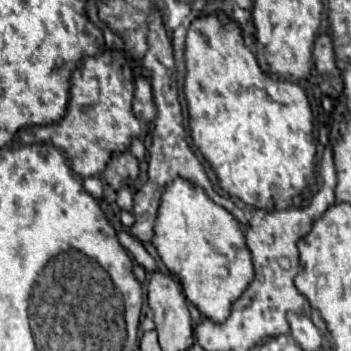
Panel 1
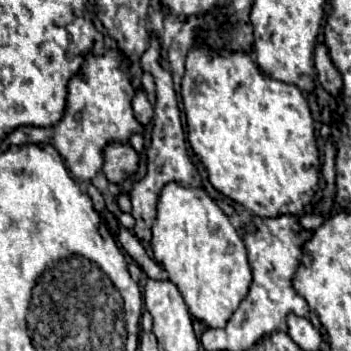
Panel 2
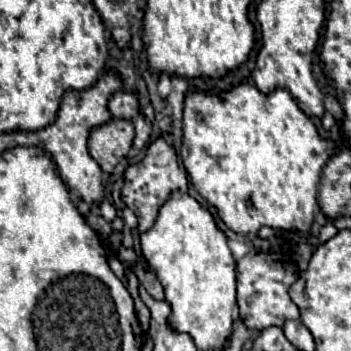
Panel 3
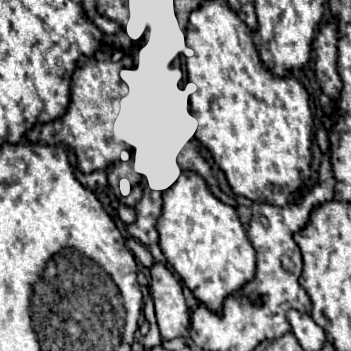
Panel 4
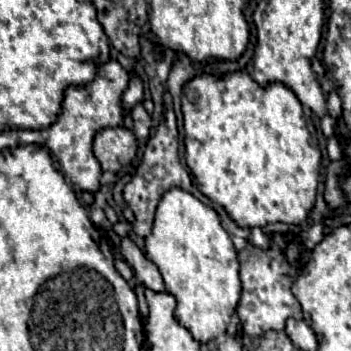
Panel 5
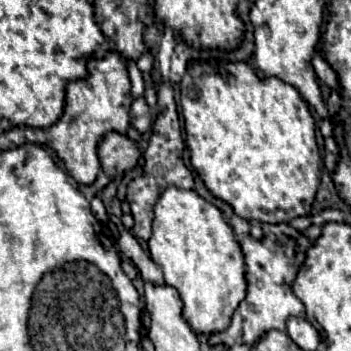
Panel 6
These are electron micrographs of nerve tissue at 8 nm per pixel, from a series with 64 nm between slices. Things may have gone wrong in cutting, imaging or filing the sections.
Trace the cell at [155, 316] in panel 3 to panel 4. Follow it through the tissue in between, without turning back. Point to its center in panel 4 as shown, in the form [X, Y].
[172, 312]

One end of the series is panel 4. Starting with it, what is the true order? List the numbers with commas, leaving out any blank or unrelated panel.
4, 1, 2, 6, 5, 3

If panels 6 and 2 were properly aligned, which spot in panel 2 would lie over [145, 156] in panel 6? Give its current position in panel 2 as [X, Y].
[145, 156]

